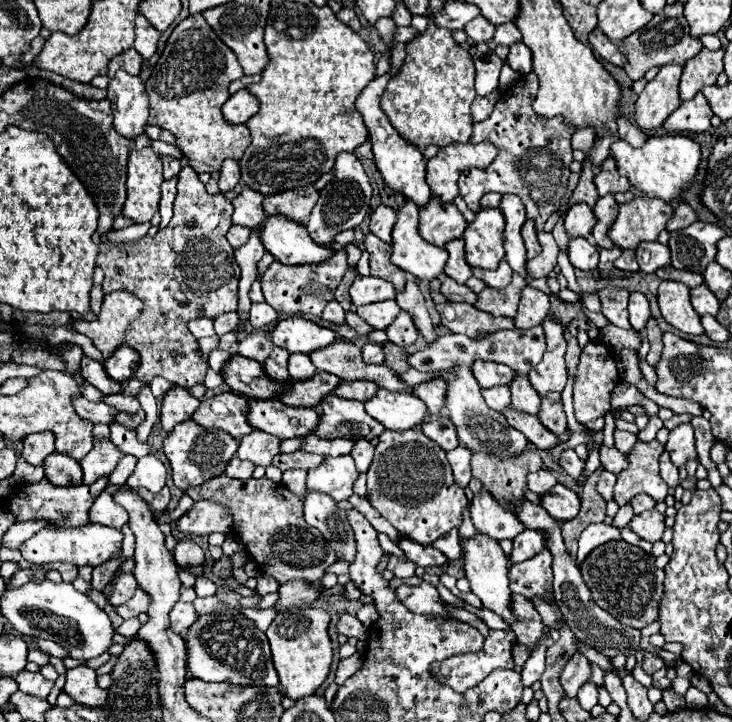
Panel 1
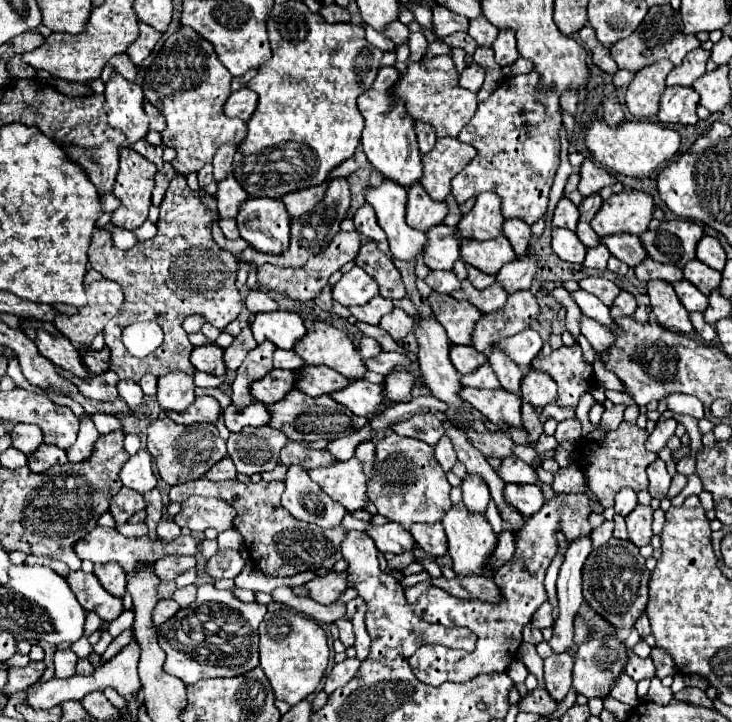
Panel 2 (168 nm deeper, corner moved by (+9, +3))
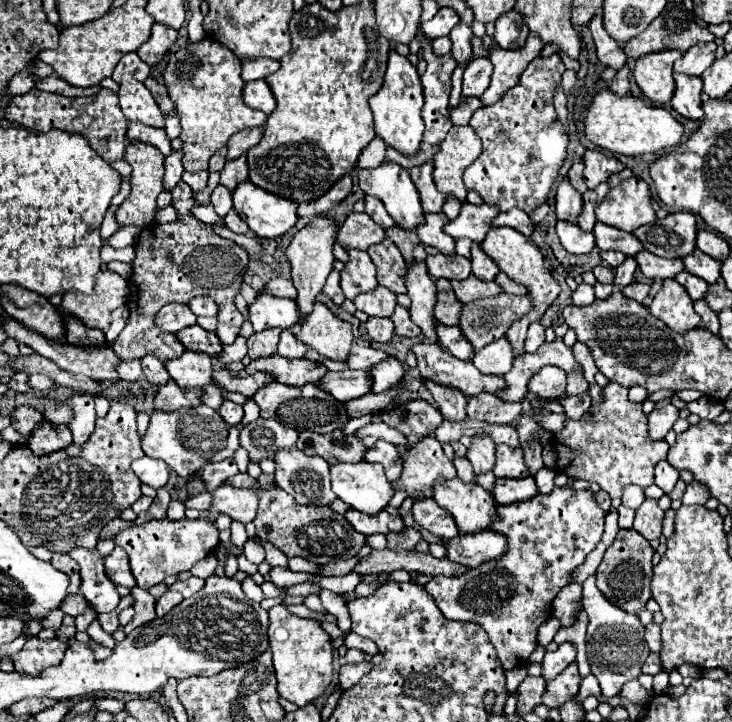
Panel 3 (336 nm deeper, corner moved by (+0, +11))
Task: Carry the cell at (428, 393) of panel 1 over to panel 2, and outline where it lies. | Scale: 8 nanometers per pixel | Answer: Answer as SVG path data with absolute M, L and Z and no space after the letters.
M409 370L391 372L385 378L383 388L387 388L387 398L393 402L411 402L411 392L415 388L415 376Z

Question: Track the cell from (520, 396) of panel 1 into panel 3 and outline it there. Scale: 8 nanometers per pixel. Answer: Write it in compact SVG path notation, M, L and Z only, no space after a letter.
M492 228L486 236L486 240L482 242L482 248L500 266L502 272L506 272L512 280L528 286L528 296L532 300L532 310L528 314L524 314L520 320L516 320L506 332L508 340L514 344L514 352L520 356L520 354L524 354L524 338L526 338L528 326L532 322L540 320L542 314L546 312L546 308L556 300L556 296L560 294L560 284L554 280L550 270L544 266L544 256L540 252L540 248L536 244L532 244L524 234L520 234L512 228Z

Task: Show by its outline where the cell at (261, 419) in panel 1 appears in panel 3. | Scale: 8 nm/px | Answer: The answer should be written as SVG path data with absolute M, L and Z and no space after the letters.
M224 400L222 406L218 408L218 412L220 412L220 416L224 418L224 422L230 424L230 426L240 424L240 420L242 420L242 406L240 406L240 404L234 404L234 402L230 402L230 400Z

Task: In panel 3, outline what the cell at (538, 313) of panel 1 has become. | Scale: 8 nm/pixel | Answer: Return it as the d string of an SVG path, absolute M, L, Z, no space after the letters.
M502 292L492 298L480 298L464 304L458 324L472 348L480 350L492 340L504 336L510 324L520 320L528 308L528 296L508 296Z

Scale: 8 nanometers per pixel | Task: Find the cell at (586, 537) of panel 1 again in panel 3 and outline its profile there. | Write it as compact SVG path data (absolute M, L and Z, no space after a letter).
M570 642L560 644L556 652L546 652L542 660L542 678L546 682L554 680L562 670L566 670L574 662L574 656L576 656L576 646Z

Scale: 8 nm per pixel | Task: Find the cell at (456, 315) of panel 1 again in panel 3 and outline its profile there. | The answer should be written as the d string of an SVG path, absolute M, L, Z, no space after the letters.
M436 280L436 306L434 306L434 320L438 324L446 324L446 326L456 326L458 318L460 318L460 308L462 304L456 300L450 280Z

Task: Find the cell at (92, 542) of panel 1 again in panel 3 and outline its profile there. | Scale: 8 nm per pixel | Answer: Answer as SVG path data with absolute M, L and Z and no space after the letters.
M206 518L152 520L152 522L146 522L142 526L126 528L116 536L116 544L128 552L136 582L144 590L148 590L154 584L164 582L166 576L176 576L184 570L190 570L198 560L212 554L214 548L218 546L218 542L220 542L218 540L218 528L214 522L210 522Z

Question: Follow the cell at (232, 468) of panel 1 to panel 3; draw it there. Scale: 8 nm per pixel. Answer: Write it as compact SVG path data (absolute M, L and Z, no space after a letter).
M226 458L222 462L214 462L214 464L206 464L204 470L202 470L204 488L208 492L214 492L216 488L220 488L236 472L238 472L238 468L236 468L236 462L232 458Z

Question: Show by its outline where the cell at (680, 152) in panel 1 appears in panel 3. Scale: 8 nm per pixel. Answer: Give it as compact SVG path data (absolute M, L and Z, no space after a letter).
M608 88L594 96L584 118L584 134L592 144L624 156L642 156L674 148L680 142L682 132L682 124L666 108L650 106L646 100L632 94L616 96Z

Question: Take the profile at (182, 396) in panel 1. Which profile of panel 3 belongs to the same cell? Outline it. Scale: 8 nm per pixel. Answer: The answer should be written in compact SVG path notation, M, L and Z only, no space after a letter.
M186 350L182 356L168 360L166 370L180 388L202 388L212 380L212 358L204 352Z

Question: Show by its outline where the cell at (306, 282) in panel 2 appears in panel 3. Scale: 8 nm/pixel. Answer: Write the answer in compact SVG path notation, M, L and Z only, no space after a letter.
M350 212L338 230L338 240L344 248L366 250L372 244L380 244L386 238L384 228L380 228L364 212Z

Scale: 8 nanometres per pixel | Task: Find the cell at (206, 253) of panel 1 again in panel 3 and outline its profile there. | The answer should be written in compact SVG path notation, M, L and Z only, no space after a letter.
M182 182L172 190L172 206L178 210L176 222L158 224L152 222L144 228L136 240L136 258L132 264L130 276L130 318L124 330L118 334L112 344L120 360L144 358L146 354L158 356L162 362L168 362L184 352L184 346L176 340L174 334L160 332L154 326L158 310L170 302L188 302L194 296L210 296L218 304L218 330L216 336L222 344L234 344L242 328L242 314L234 306L234 294L240 290L248 268L248 254L242 246L232 240L224 240L212 232L210 224L198 222L190 216L190 206L196 206L192 198L192 188Z

